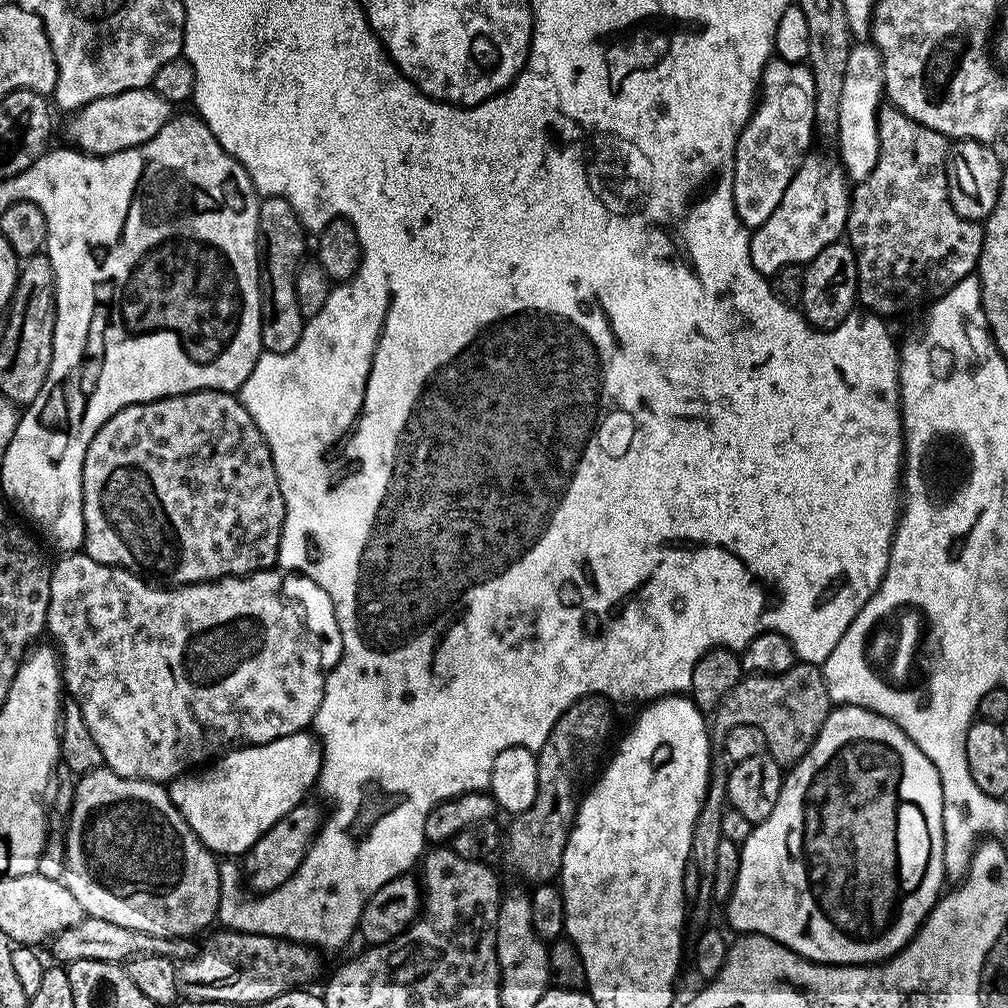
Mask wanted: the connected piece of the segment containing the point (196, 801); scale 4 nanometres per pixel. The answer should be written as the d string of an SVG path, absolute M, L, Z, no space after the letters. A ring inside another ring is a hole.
M311 731L286 734L274 742L233 748L199 770L176 776L167 785L178 814L217 857L243 857L254 842L294 806L305 803L308 791L320 779L320 742Z

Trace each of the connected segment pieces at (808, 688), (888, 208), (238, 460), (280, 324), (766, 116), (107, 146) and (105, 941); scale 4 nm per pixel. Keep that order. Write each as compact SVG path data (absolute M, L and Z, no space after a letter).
M797 662L794 666L790 666L790 670L786 670L786 674L777 676L745 675L744 679L738 682L738 686L734 686L734 690L730 690L730 694L726 694L726 698L722 698L722 702L711 717L710 728L717 737L722 738L731 728L739 724L758 726L758 730L762 730L762 734L766 734L768 755L780 763L781 769L787 770L795 766L808 753L810 746L814 746L833 707L830 694L826 690L823 671L817 665Z
M889 103L876 113L876 121L878 162L866 179L851 189L846 240L856 255L859 303L877 316L891 318L911 308L923 309L929 302L946 295L954 285L962 282L962 278L973 275L982 254L984 230L977 221L962 218L948 197L949 137L914 122L914 118L902 114Z
M188 392L185 396L165 396L148 404L131 404L114 414L94 434L86 450L82 470L82 498L84 499L83 551L94 562L109 564L134 572L149 582L160 586L201 584L207 580L221 580L227 576L248 576L251 572L266 572L278 564L278 550L284 525L284 499L274 470L270 446L258 430L254 418L231 392Z
M266 196L261 199L258 206L256 248L260 252L260 346L263 351L286 354L294 350L294 346L298 346L298 338L302 338L302 330L306 321L302 310L298 310L298 297L294 294L294 278L305 259L304 236L306 237L306 230L298 214L294 214L294 206L290 206L286 198Z
M779 58L768 61L760 76L758 99L752 117L736 143L732 159L732 189L738 218L749 230L756 229L782 202L786 186L809 155L816 127L814 78L807 63L791 64Z
M135 88L122 94L98 98L86 106L76 109L67 117L68 125L64 132L68 135L67 143L71 147L87 152L89 156L109 156L115 152L124 152L139 144L145 144L174 115L173 105L166 102L152 89Z
M88 916L66 931L53 936L50 941L53 961L67 966L79 960L97 960L107 964L123 965L135 956L169 956L173 962L183 962L189 956L195 956L198 948L191 939L182 936L155 936L142 930L130 930L130 926L118 926L115 922L106 922L97 916Z

